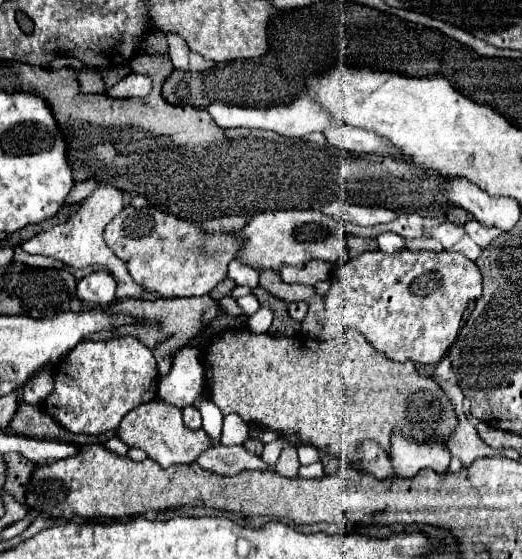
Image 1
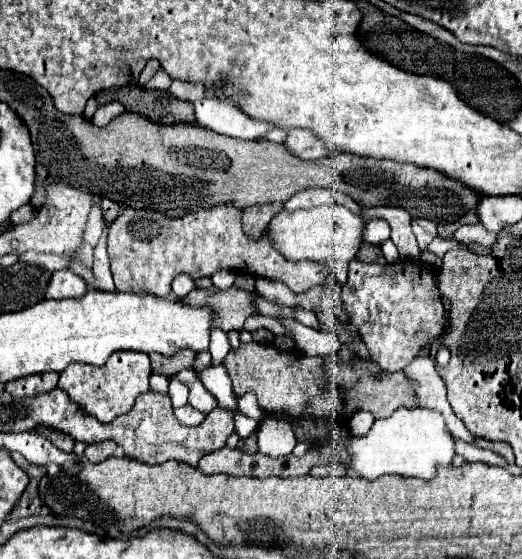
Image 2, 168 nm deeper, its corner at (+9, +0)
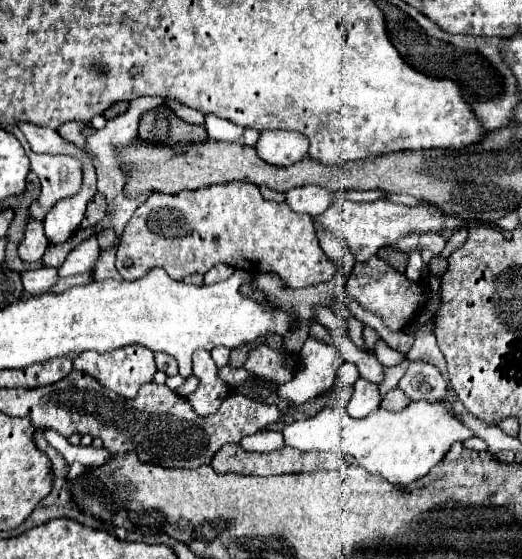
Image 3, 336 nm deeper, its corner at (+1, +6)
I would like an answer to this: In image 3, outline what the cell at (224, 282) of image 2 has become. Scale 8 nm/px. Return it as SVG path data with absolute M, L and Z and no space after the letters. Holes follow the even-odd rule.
M216 264L206 276L204 276L204 284L216 284L216 282L222 282L226 278L230 278L234 272L234 268L226 266L226 264Z

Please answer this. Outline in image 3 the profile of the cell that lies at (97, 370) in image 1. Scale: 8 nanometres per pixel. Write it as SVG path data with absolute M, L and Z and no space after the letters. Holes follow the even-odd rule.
M126 346L108 354L98 354L98 352L84 352L74 358L74 370L86 372L92 378L96 378L104 388L124 396L124 398L136 398L138 390L142 384L152 382L156 374L156 364L154 364L154 352L144 348L144 346Z

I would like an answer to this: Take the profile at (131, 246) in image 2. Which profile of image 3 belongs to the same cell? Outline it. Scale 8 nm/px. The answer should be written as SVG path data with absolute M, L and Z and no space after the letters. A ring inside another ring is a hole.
M252 182L214 184L194 192L180 192L176 196L160 192L150 194L126 224L116 252L116 268L124 280L138 280L150 268L162 268L174 280L184 280L190 274L206 274L218 262L246 270L250 274L274 272L284 280L286 286L292 288L306 288L312 284L328 282L338 270L332 258L328 258L318 244L312 216L294 212L286 202L278 204L264 200L258 186Z

